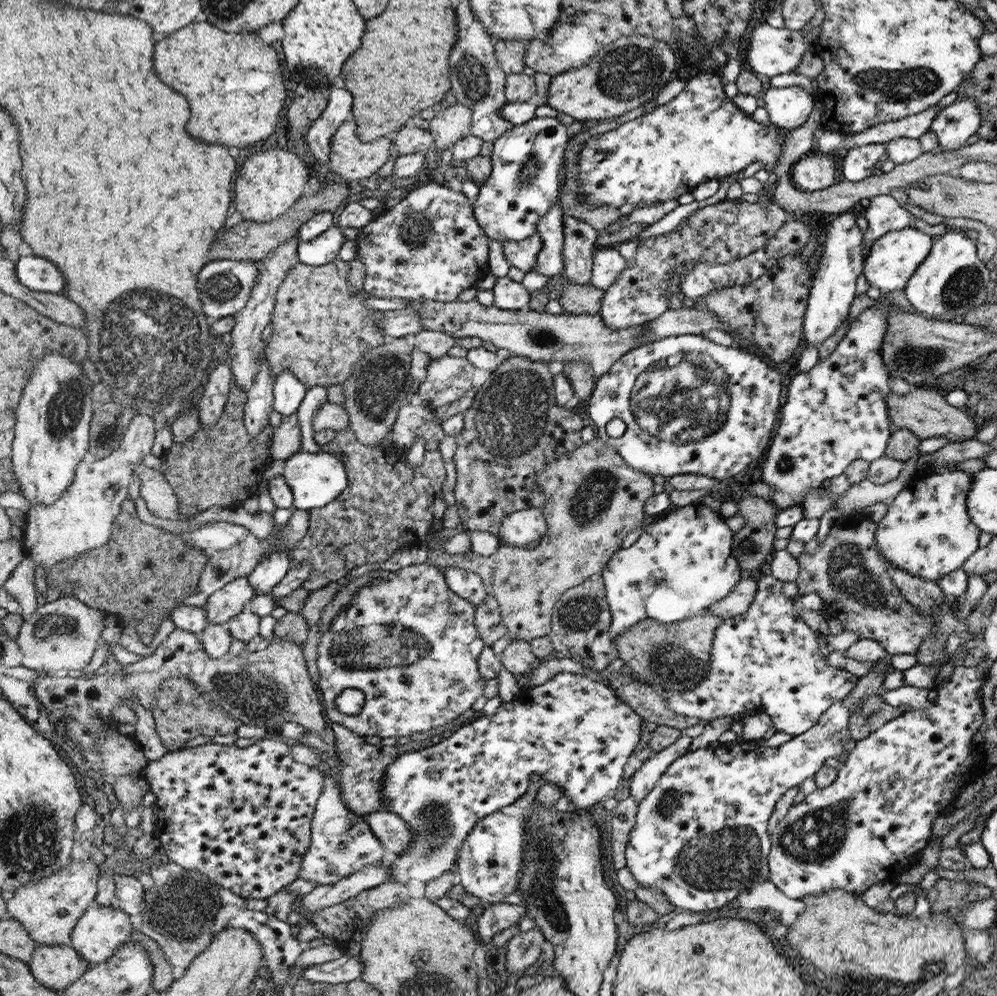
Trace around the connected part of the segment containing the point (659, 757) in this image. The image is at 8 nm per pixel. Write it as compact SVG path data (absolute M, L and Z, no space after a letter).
M687 735L681 736L664 750L652 753L629 780L631 797L639 803L656 786L666 768L687 753L692 739Z

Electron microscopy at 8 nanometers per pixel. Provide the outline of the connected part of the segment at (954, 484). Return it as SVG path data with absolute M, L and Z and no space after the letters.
M957 463L920 470L892 500L887 514L876 523L878 552L885 562L924 580L938 581L945 574L961 568L978 551L980 528L974 525L969 514L970 486L974 474L957 471Z

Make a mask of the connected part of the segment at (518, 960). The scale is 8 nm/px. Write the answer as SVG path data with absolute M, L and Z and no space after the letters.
M535 927L528 931L519 931L506 945L506 969L508 973L522 973L542 957L542 944L545 936Z

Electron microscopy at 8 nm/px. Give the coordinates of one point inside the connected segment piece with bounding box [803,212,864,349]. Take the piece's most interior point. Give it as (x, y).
(834, 283)

